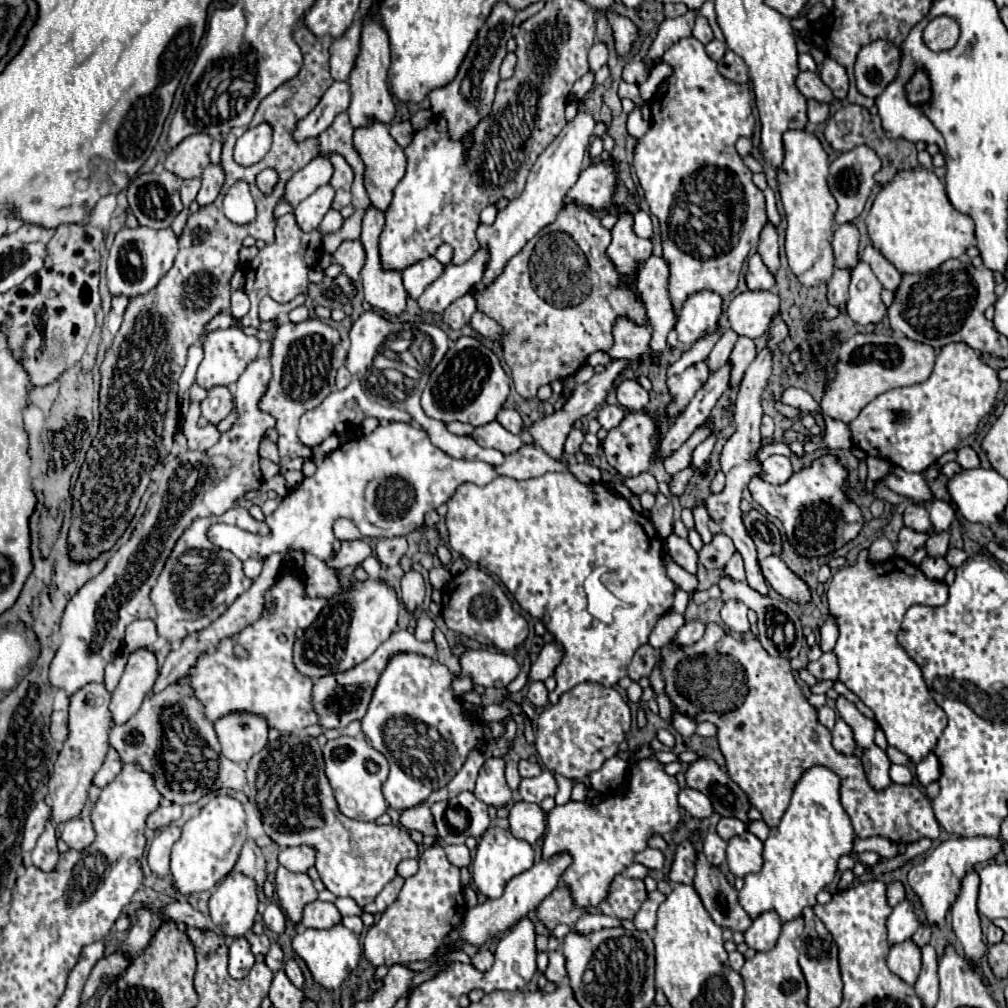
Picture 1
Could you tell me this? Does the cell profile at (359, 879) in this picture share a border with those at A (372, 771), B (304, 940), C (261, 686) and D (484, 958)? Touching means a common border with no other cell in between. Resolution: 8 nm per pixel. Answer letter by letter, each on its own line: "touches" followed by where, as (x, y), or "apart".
A: touches (333, 792)
B: apart
C: touches (293, 732)
D: apart

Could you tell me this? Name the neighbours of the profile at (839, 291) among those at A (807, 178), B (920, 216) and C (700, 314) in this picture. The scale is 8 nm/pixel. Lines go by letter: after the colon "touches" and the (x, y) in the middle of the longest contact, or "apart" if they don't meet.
A: touches (831, 275)
B: apart
C: apart

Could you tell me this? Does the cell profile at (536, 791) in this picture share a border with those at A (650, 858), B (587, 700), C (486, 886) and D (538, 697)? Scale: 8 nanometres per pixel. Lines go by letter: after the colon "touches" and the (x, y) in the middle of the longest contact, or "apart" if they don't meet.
A: apart
B: touches (548, 769)
C: apart
D: apart

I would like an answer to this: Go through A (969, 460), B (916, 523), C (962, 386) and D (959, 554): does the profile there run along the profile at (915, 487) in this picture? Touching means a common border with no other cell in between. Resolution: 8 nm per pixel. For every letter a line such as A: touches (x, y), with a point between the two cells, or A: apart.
A: apart
B: touches (914, 501)
C: touches (905, 470)
D: apart

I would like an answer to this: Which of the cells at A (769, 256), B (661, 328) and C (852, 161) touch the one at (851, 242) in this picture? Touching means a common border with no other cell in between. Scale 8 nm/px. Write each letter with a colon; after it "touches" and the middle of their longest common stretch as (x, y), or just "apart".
A: apart
B: apart
C: touches (844, 223)

